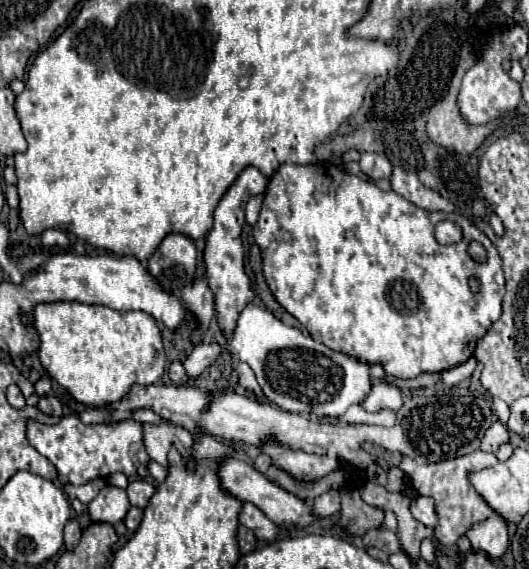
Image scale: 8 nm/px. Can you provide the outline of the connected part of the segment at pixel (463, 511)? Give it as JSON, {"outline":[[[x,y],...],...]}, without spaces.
{"outline":[[[480,449],[470,455],[464,455],[464,457],[456,457],[456,459],[440,461],[440,463],[428,463],[428,465],[418,465],[410,457],[402,459],[400,469],[410,477],[412,487],[420,495],[430,495],[436,501],[436,509],[438,509],[438,517],[440,517],[440,521],[436,525],[436,539],[442,545],[446,545],[446,547],[454,545],[462,535],[466,535],[466,531],[472,523],[490,517],[492,509],[486,505],[486,501],[482,501],[482,497],[478,497],[476,489],[472,487],[472,483],[468,479],[468,473],[492,467],[496,463],[498,463],[498,459],[494,453],[484,453]]]}

